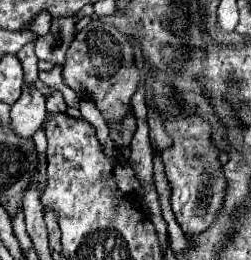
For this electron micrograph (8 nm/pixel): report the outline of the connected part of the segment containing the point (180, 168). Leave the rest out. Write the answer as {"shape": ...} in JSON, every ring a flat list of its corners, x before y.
{"shape":[[199,118,175,120,169,122,165,128,173,136,173,146,161,152,165,174,171,182,171,204,185,236,191,236,203,232,215,220,215,214,221,208,225,196,225,178,221,174,217,152,209,142,211,126,207,122]]}

